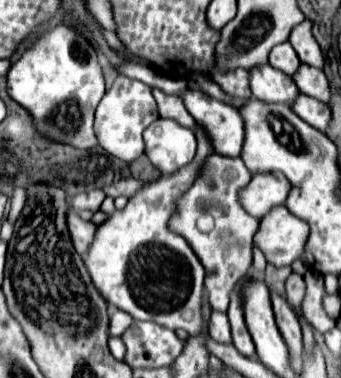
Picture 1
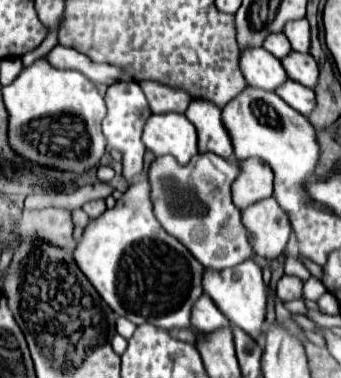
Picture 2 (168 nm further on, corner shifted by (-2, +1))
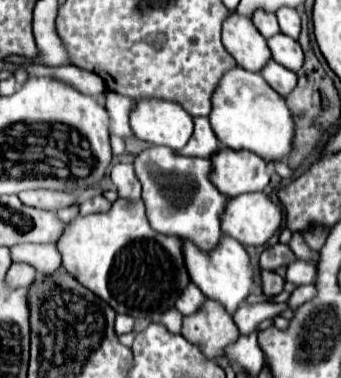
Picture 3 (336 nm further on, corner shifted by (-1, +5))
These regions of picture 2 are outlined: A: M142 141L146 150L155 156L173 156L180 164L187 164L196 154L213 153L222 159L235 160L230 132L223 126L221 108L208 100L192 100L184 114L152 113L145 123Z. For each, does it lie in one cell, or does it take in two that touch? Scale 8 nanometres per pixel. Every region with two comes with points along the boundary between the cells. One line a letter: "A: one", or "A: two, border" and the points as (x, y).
A: two, border (184, 113), (196, 132), (198, 153)

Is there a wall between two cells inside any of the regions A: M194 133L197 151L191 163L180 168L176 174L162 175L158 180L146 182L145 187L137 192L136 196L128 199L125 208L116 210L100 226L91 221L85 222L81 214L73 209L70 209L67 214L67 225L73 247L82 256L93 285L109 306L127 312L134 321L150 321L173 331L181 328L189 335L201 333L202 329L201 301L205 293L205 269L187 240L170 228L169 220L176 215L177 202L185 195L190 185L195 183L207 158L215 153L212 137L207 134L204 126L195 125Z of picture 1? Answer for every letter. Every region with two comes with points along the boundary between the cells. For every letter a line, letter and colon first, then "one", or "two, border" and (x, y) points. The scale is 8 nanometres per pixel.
A: two, border (98, 226), (91, 244), (83, 257)

